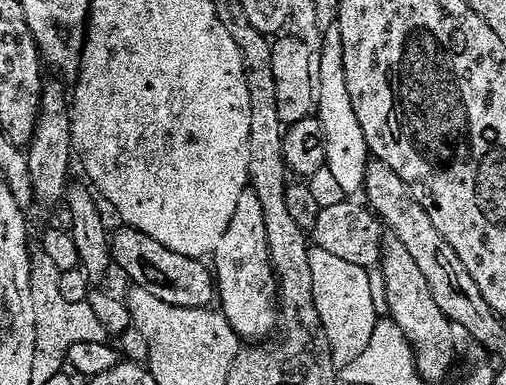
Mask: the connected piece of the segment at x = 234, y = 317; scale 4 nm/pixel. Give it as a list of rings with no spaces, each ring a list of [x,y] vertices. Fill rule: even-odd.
[[[250,188],[244,190],[238,199],[234,220],[230,220],[230,228],[226,228],[222,244],[218,244],[214,261],[218,306],[234,332],[241,340],[249,338],[247,341],[252,344],[271,339],[277,333],[280,322],[276,274],[272,270],[266,244],[266,220],[262,216],[262,203]]]

